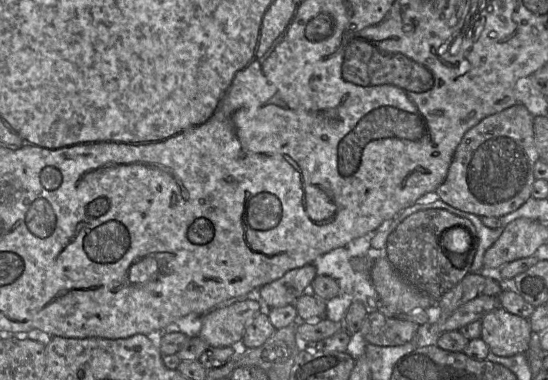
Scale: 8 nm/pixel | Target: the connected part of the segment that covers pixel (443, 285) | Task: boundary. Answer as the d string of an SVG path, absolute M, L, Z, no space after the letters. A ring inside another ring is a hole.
M432 208L417 211L403 219L388 236L383 254L407 283L437 300L471 271L476 244L476 229L470 220L444 209ZM454 227L464 228L471 235L471 244L466 252L448 252L441 245L442 233Z

